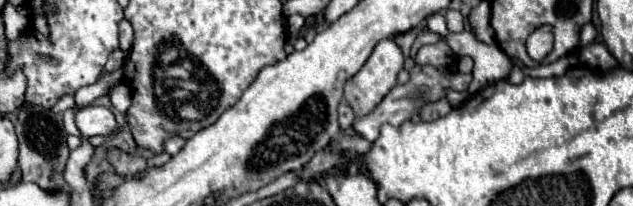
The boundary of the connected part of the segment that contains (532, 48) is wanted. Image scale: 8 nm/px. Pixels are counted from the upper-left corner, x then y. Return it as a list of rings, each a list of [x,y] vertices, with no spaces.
[[[542,25],[542,27],[538,27],[538,29],[528,37],[528,41],[526,41],[528,55],[530,55],[534,61],[544,59],[544,57],[552,51],[553,42],[552,25]]]

